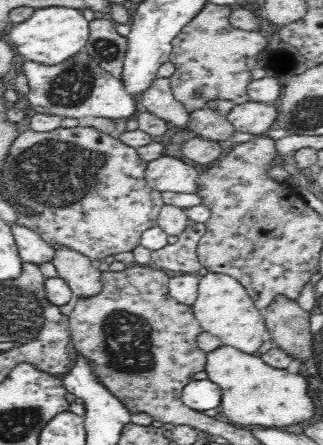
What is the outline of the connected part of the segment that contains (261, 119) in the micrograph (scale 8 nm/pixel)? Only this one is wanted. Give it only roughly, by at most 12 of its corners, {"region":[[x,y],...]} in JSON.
{"region":[[276,103],[235,105],[227,119],[238,132],[262,135],[276,122]]}

